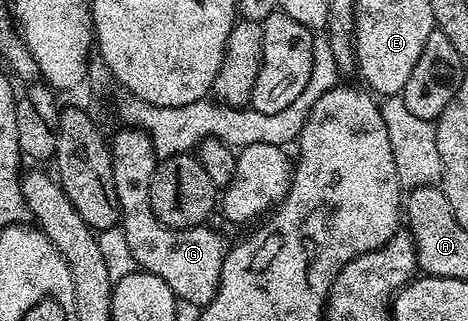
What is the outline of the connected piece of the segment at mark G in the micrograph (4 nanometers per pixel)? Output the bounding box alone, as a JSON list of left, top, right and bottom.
[110,129,226,303]

